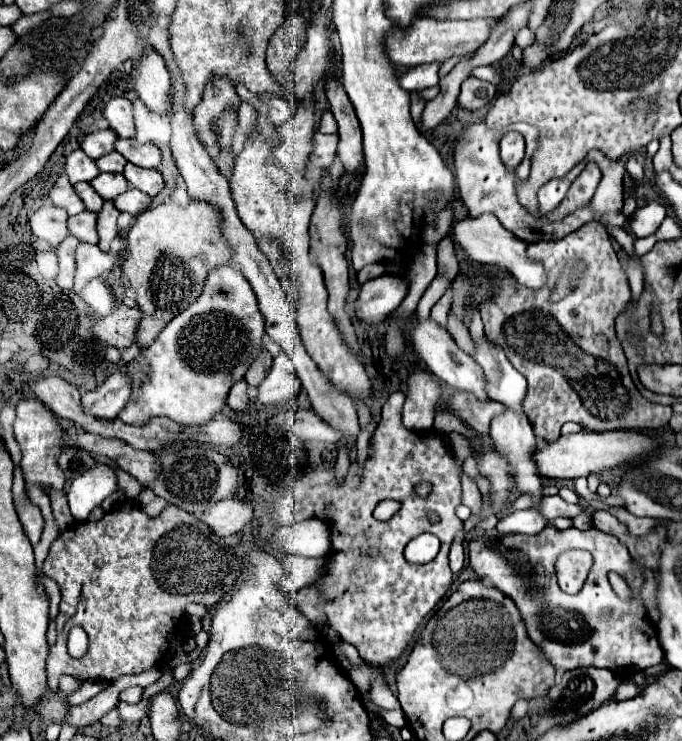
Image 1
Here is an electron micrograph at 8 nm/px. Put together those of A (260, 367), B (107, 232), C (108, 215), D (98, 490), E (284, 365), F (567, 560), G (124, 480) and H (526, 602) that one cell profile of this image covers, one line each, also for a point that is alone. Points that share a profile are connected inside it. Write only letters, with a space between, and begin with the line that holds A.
A
B C
D
E
F
G
H

